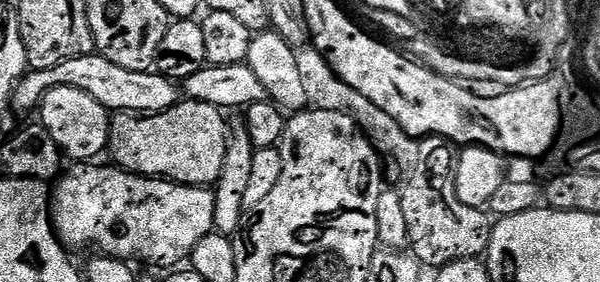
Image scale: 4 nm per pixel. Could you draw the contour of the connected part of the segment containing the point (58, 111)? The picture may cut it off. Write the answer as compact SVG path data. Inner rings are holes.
M53 87L38 106L38 120L53 135L60 149L75 163L91 163L99 152L108 148L111 140L111 117L109 110L93 95L79 91L77 87Z

